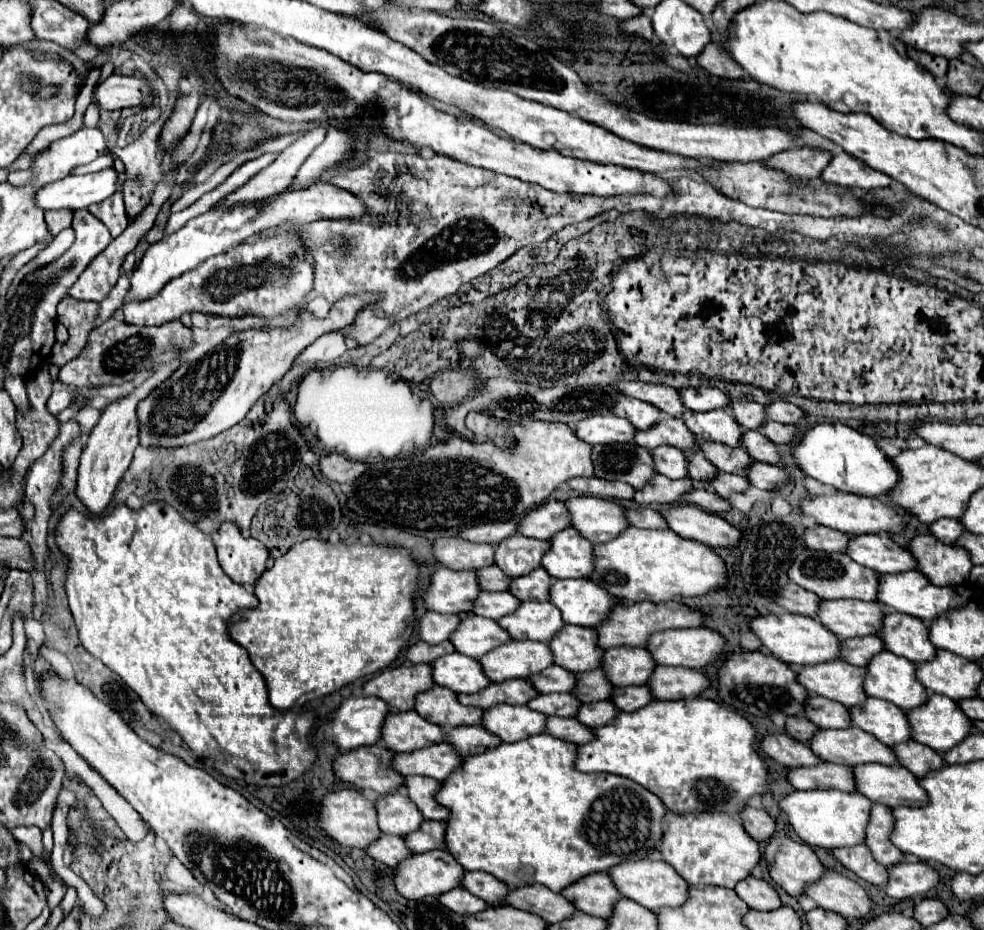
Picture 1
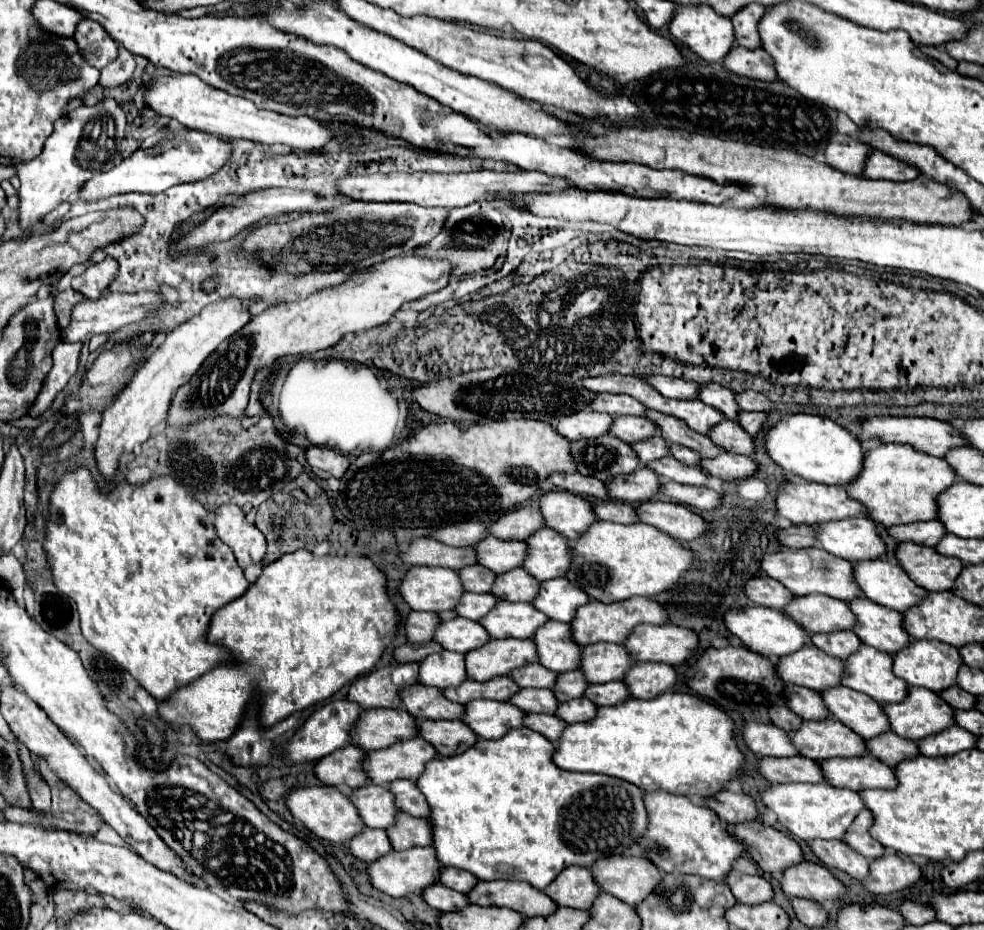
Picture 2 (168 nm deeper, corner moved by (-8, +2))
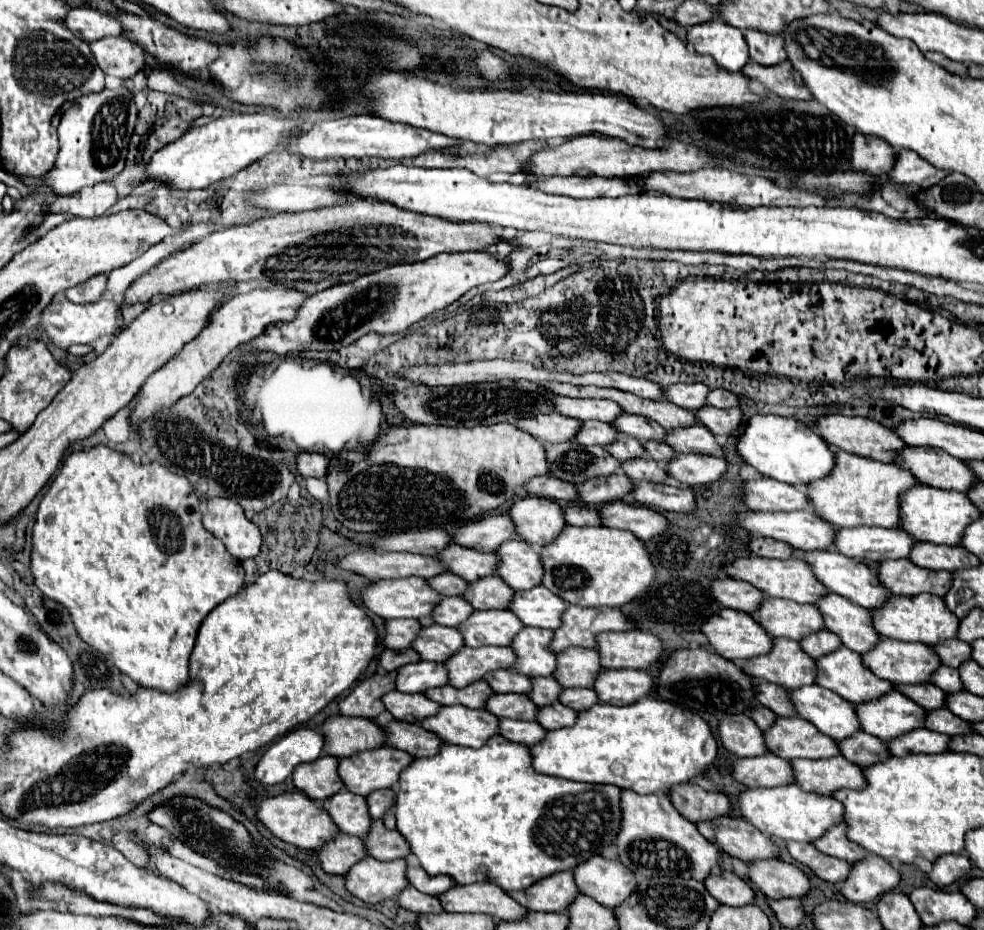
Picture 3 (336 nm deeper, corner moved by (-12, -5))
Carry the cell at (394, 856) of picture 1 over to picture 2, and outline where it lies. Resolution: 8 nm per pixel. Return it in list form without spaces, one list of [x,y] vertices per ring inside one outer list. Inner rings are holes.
[[[365,829],[363,833],[351,839],[349,851],[361,861],[373,863],[373,859],[379,859],[381,855],[391,853],[393,847],[389,847],[389,837],[385,835],[383,829]]]

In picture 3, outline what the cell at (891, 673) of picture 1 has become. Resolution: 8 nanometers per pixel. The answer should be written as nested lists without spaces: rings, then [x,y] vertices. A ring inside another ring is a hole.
[[[841,646],[821,658],[815,658],[815,666],[817,666],[817,678],[815,684],[823,686],[835,694],[839,694],[843,700],[851,702],[851,704],[859,704],[859,702],[867,702],[873,698],[879,698],[881,694],[887,694],[889,690],[893,690],[891,682],[885,682],[881,678],[877,678],[873,672],[869,672],[867,666],[861,666],[861,654],[859,652],[851,652],[849,648]]]

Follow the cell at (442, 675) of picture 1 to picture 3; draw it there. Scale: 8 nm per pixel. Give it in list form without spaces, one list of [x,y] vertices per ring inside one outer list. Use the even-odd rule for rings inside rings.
[[[415,662],[411,666],[405,666],[397,670],[395,678],[395,690],[399,692],[425,692],[435,686],[447,684],[447,670],[443,664],[437,662]]]

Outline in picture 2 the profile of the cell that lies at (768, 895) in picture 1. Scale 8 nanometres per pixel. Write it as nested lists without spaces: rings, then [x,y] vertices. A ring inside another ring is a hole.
[[[731,871],[725,881],[731,887],[731,891],[739,903],[759,905],[765,901],[773,901],[773,895],[775,895],[773,887],[761,875],[745,875],[741,871]]]

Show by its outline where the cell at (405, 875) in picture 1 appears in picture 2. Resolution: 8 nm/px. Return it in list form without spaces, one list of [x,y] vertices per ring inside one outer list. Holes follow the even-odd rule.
[[[413,847],[407,851],[393,851],[369,865],[369,877],[373,887],[391,897],[407,897],[413,893],[421,893],[425,887],[437,883],[437,871],[441,871],[441,863],[437,863],[433,847]]]

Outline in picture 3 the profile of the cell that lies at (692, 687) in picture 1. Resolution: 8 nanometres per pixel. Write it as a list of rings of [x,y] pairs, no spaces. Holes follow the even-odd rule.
[[[599,670],[593,690],[599,702],[611,706],[627,706],[641,696],[647,696],[653,680],[643,670]]]

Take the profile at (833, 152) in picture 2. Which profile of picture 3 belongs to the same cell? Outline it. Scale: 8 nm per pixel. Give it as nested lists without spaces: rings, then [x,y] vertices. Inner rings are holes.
[[[855,134],[851,164],[857,170],[869,170],[875,178],[883,178],[893,168],[893,146],[883,138],[869,138]]]

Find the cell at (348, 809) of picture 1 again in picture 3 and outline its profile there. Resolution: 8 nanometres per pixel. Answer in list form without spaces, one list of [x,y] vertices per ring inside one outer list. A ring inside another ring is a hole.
[[[287,792],[287,794],[261,800],[257,806],[257,820],[279,840],[291,846],[309,848],[309,850],[317,850],[339,832],[337,826],[331,822],[329,814],[319,806],[319,802],[307,798],[301,792]]]

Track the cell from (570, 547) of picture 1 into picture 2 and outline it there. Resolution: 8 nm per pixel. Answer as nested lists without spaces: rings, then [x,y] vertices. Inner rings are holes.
[[[549,527],[533,533],[527,539],[529,555],[525,559],[525,569],[539,581],[565,577],[569,571],[569,539],[557,535]]]

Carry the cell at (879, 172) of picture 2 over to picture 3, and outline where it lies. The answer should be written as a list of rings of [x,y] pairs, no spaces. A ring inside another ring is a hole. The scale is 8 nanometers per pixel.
[[[901,150],[893,170],[889,172],[889,178],[893,178],[895,182],[917,184],[925,190],[943,180],[945,176],[947,176],[945,170],[937,170],[935,166],[919,158],[919,154],[913,154],[913,150]]]

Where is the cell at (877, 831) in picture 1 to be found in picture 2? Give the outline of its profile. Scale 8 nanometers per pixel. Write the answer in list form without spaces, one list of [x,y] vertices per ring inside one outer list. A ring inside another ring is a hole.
[[[863,809],[857,819],[853,821],[853,825],[849,827],[847,835],[843,837],[845,843],[849,843],[855,851],[859,851],[861,855],[865,855],[869,861],[883,857],[885,855],[885,847],[881,847],[871,835],[869,835],[869,827],[873,825],[873,813],[869,809]]]

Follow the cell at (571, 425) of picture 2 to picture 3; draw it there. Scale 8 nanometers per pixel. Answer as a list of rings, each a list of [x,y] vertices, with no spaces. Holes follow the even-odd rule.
[[[553,412],[553,414],[537,414],[531,418],[519,418],[515,420],[515,426],[519,430],[525,430],[527,434],[533,434],[533,438],[543,442],[569,442],[579,432],[581,422]]]

